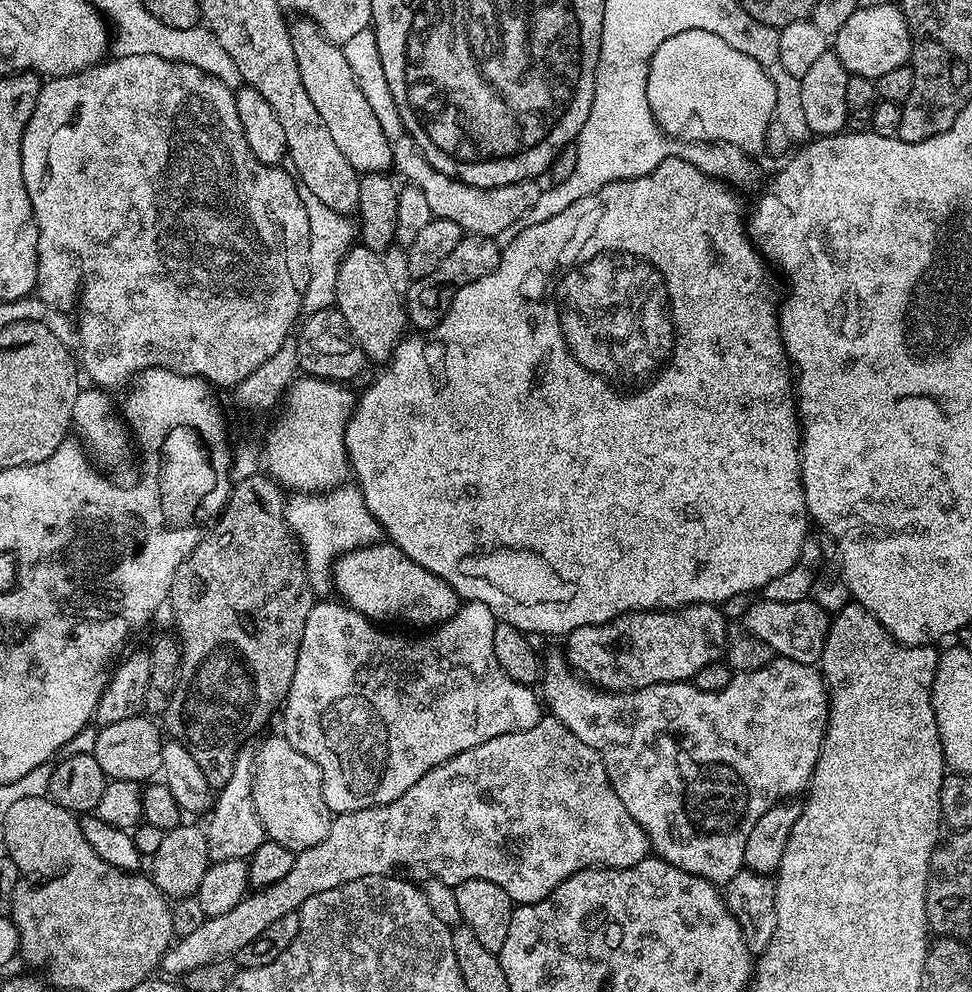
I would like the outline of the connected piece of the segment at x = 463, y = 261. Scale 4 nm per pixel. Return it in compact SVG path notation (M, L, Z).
M475 234L465 235L454 251L446 256L445 260L434 271L427 276L421 276L413 279L413 284L408 288L408 296L406 292L406 309L407 323L413 328L424 328L423 330L431 330L439 324L440 319L447 314L452 303L452 299L458 294L458 290L467 284L474 284L481 280L486 274L490 274L500 265L501 245L496 245L497 241L490 236L477 236Z

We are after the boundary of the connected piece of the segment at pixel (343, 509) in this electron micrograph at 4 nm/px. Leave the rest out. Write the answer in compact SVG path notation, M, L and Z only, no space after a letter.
M336 486L315 494L292 494L283 505L288 530L298 541L298 548L307 568L308 583L313 593L320 598L327 597L324 595L333 591L336 561L350 552L377 543L382 536L380 521L368 509L359 487L346 487Z

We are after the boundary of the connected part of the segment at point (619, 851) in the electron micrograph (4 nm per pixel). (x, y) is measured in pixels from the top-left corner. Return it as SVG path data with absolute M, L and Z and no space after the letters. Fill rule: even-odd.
M548 714L544 718L548 724L542 723L540 720L534 726L530 726L530 730L522 730L521 732L507 732L498 738L490 738L490 742L482 742L482 746L474 746L470 750L466 750L462 754L458 754L454 758L450 758L445 764L440 764L434 770L430 770L422 778L418 778L418 782L414 782L414 786L410 786L410 790L406 790L406 794L402 794L402 798L398 798L394 802L375 808L363 808L357 812L349 812L340 814L335 817L330 826L330 830L326 834L326 838L322 838L322 842L318 842L318 846L306 848L303 852L296 856L294 866L290 870L290 874L286 874L286 878L282 878L278 882L261 887L261 892L245 895L244 899L238 902L238 906L234 906L230 910L226 910L217 916L208 916L200 926L192 934L186 934L179 937L169 947L168 953L164 955L162 961L163 971L177 972L183 974L194 970L194 966L204 966L206 962L214 962L215 960L226 960L235 957L238 950L242 950L242 946L246 946L246 942L258 938L258 934L262 934L262 930L266 930L266 926L270 926L270 922L274 922L274 918L282 918L282 914L290 914L299 910L306 902L306 898L310 898L314 894L322 894L322 890L334 890L334 886L342 886L345 882L354 882L358 878L366 878L367 876L383 876L396 870L399 864L421 864L424 868L429 868L431 875L435 879L441 880L443 884L457 885L466 882L467 879L485 879L486 882L494 882L498 886L502 886L506 890L509 898L517 905L521 904L537 904L542 898L546 898L558 885L566 878L570 878L575 872L581 872L584 868L629 868L634 866L632 860L638 863L644 859L640 852L646 856L650 852L650 843L647 833L640 836L643 826L639 822L632 824L634 818L628 820L630 810L626 806L620 808L622 798L618 798L618 794L614 793L614 786L611 778L604 780L605 774L608 773L608 768L605 765L600 768L603 757L596 760L596 756L592 756L592 752L588 752L591 746L584 748L587 744L582 740L572 740L572 736L568 736L571 730L564 732L567 726L560 728L562 721L552 724L555 716Z

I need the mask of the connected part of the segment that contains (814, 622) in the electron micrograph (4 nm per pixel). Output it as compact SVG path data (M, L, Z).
M763 598L748 608L746 627L759 632L762 642L766 642L777 657L803 664L816 664L821 659L830 631L830 614L809 598L798 602L770 602Z

